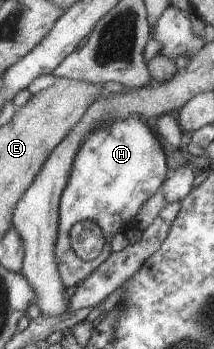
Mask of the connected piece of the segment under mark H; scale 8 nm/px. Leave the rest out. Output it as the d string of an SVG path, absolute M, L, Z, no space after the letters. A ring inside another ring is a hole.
M120 118L115 122L108 122L107 126L96 126L96 129L92 130L76 153L75 161L73 162L67 185L61 194L58 207L59 223L54 252L57 269L65 287L72 287L74 289L99 267L104 255L112 252L111 239L119 232L125 233L128 231L127 227L131 225L131 221L139 213L141 205L152 195L155 195L158 189L161 189L169 174L166 156L162 146L151 132L147 120L144 118ZM86 219L95 221L101 227L105 239L102 248L104 255L90 261L81 260L75 254L75 250L71 249L71 243L69 242L69 231L71 227L77 221L85 221Z

